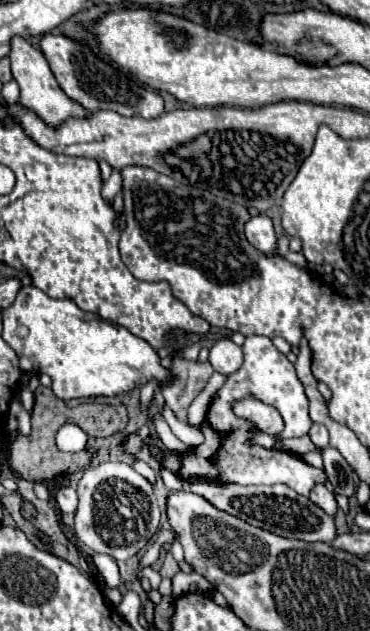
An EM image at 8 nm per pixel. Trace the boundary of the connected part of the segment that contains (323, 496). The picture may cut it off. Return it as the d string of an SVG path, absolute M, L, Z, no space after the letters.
M316 484L312 490L310 490L310 500L314 500L324 512L328 512L330 516L336 514L338 510L338 504L336 504L336 498L334 494L324 486L324 484Z

